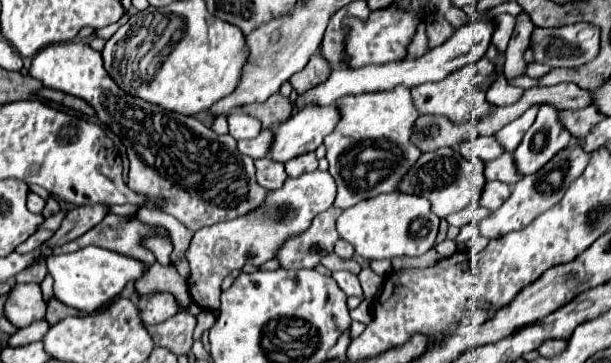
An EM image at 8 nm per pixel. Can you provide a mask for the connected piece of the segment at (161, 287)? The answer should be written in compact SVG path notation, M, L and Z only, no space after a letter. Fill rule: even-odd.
M154 262L146 276L142 280L135 282L136 292L140 295L154 295L160 294L160 292L170 292L176 296L176 300L186 308L192 298L188 294L188 284L186 280L180 278L178 270L174 264L160 264L160 262Z

